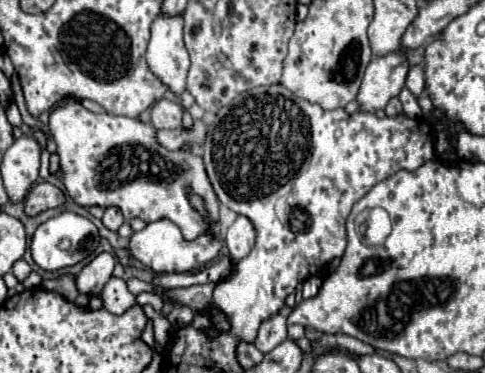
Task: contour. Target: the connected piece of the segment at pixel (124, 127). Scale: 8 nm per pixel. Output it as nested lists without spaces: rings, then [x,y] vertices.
[[[64,98],[58,100],[50,112],[48,128],[58,146],[66,194],[78,206],[116,206],[126,220],[142,218],[144,222],[154,222],[168,218],[182,230],[186,240],[194,240],[208,228],[208,220],[202,218],[186,198],[186,186],[192,186],[192,190],[206,200],[210,220],[218,220],[218,198],[206,176],[202,158],[192,152],[170,152],[162,148],[150,124],[138,118],[94,114],[78,100]]]

